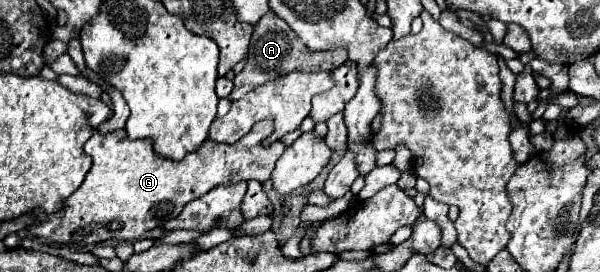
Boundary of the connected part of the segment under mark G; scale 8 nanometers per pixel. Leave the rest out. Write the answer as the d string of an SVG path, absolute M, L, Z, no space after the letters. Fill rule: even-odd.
M261 120L237 143L217 143L203 141L197 151L185 155L181 161L169 161L155 153L151 141L147 139L129 139L127 133L113 131L109 135L93 133L85 143L83 151L93 159L93 169L87 173L83 185L65 201L65 207L55 213L55 217L41 217L37 225L31 225L29 231L43 241L65 245L73 251L91 251L93 245L99 245L107 239L133 239L161 227L167 219L177 217L183 207L211 191L221 183L239 183L255 179L265 183L271 177L275 161L285 151L283 141L275 141L269 147L263 145L273 131L273 120Z

